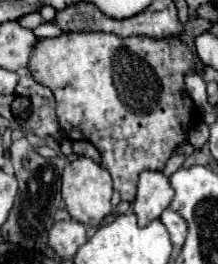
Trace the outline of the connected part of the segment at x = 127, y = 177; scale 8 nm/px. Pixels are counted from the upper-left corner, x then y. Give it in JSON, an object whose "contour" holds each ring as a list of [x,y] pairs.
{"contour":[[[62,32],[60,36],[42,38],[34,44],[28,70],[36,82],[52,90],[64,136],[70,140],[88,140],[98,148],[102,166],[114,180],[114,190],[118,190],[126,202],[132,202],[136,196],[138,174],[142,170],[164,170],[176,146],[188,138],[196,110],[184,88],[184,74],[194,72],[194,52],[178,38],[120,38],[106,32]]]}

